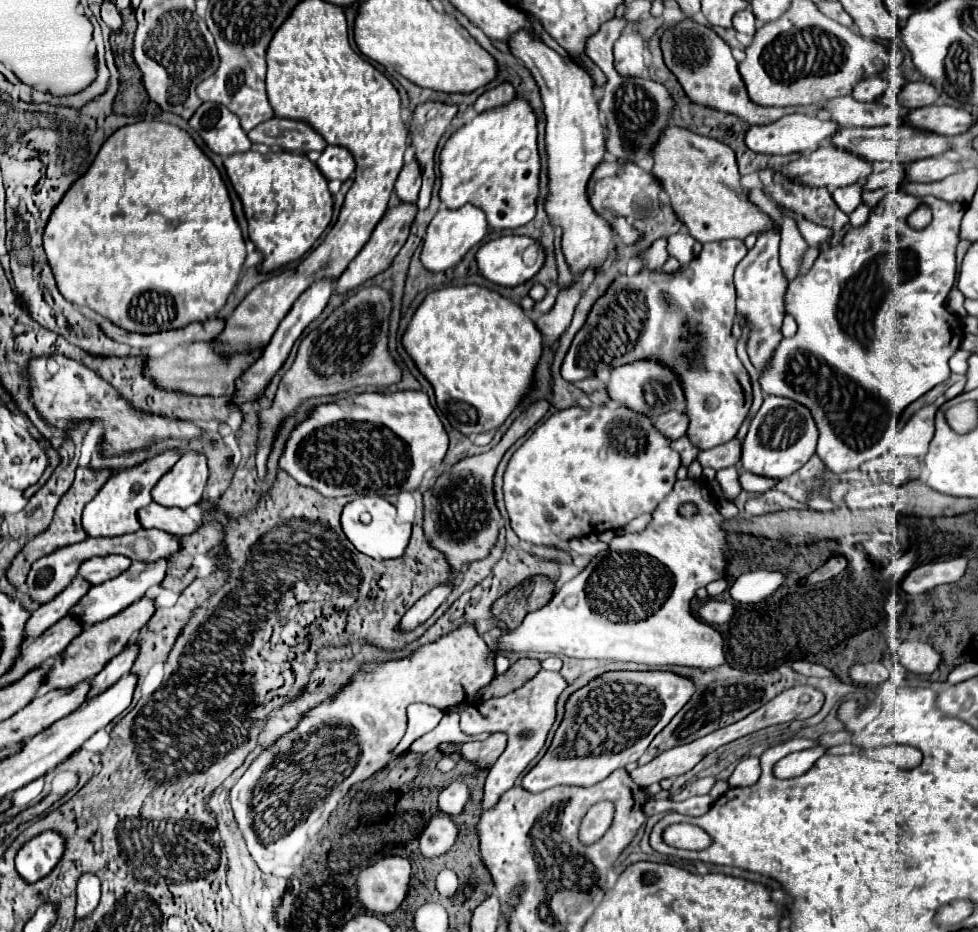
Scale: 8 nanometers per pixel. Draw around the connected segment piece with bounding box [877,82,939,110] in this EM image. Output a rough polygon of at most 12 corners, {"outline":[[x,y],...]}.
{"outline":[[911,82],[899,96],[883,94],[877,102],[923,108],[939,98],[931,82]]}

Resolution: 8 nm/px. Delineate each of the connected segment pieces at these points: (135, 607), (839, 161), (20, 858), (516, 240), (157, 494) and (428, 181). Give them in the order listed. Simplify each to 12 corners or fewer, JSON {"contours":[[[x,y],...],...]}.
{"contours":[[[153,600],[91,624],[53,664],[47,684],[73,688],[101,672],[149,622]],[[823,146],[783,166],[801,184],[833,190],[865,180],[873,166]],[[41,832],[15,856],[17,874],[39,882],[59,864],[65,842]],[[501,236],[477,252],[479,272],[499,286],[529,282],[545,264],[523,264],[529,236]],[[185,454],[155,484],[153,502],[189,508],[207,478],[203,454]],[[417,104],[409,134],[423,186],[419,210],[429,206],[433,154],[457,106]]]}

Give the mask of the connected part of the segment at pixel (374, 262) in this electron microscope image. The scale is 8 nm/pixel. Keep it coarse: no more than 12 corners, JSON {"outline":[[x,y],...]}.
{"outline":[[415,204],[387,210],[337,294],[389,268],[409,236]]}

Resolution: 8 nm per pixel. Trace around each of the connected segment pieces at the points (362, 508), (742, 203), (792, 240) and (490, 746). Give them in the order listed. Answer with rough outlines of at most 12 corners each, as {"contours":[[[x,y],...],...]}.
{"contours":[[[377,494],[347,502],[341,528],[375,560],[403,556],[411,524]],[[669,124],[651,158],[701,244],[773,226],[727,144]],[[781,218],[779,264],[791,282],[807,242],[795,220]],[[505,734],[471,740],[457,752],[477,768],[491,770],[507,746]]]}

